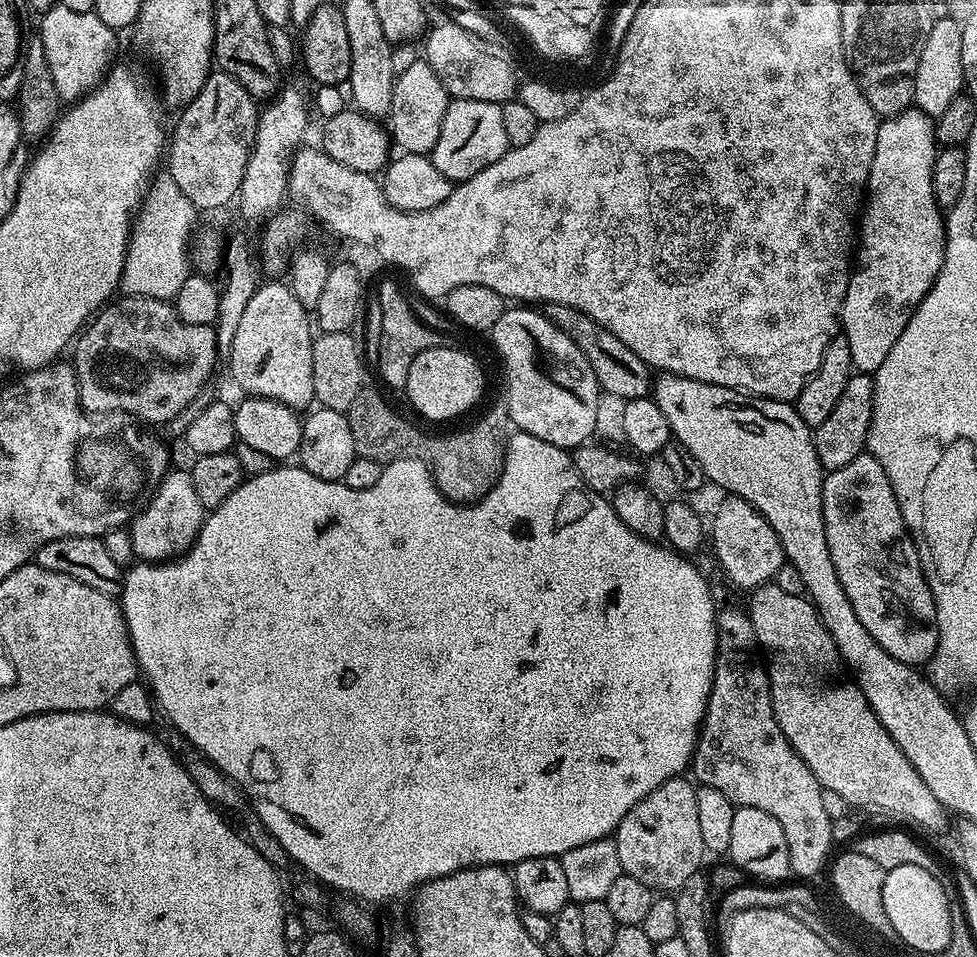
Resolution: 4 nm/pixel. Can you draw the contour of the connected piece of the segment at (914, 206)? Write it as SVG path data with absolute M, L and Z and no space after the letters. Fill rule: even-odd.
M913 106L902 114L881 119L878 126L874 162L868 175L866 207L858 228L858 255L840 311L842 334L846 342L850 342L852 366L860 374L875 374L878 366L886 362L890 346L898 342L898 334L906 330L906 322L910 322L914 310L922 298L926 298L930 286L934 286L938 270L942 270L946 216L934 198L934 162L938 143L933 125L933 117Z

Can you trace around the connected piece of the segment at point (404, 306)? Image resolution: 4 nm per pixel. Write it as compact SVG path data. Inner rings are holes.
M384 280L380 286L375 289L378 296L379 305L382 306L382 332L381 342L378 347L378 360L374 365L375 371L380 371L380 376L392 388L403 390L406 386L406 377L410 375L410 366L414 363L414 358L418 358L418 354L426 354L426 350L431 348L439 348L445 343L444 336L440 332L435 332L428 324L423 324L416 317L416 312L412 309L410 301L404 297L404 292L392 280Z

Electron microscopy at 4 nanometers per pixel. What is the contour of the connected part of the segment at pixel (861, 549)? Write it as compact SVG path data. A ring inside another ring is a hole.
M861 454L854 458L854 462L828 472L822 490L822 510L830 558L834 562L838 582L842 582L842 590L846 590L850 606L854 606L854 614L858 614L858 622L862 622L862 626L870 630L870 638L874 638L886 654L898 658L898 662L913 666L927 665L936 653L938 642L936 603L930 586L924 580L924 571L920 569L916 544L904 525L898 498L894 498L890 478L886 478L886 470L882 470L878 458Z

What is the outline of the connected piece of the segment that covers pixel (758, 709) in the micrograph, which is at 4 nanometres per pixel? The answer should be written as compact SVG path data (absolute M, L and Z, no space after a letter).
M721 607L716 614L714 682L700 737L692 751L690 772L697 785L722 790L733 804L766 810L778 821L786 834L786 846L790 846L793 877L816 876L823 868L825 871L830 860L828 851L833 851L834 845L833 821L822 806L824 789L778 726L762 649L743 607Z

